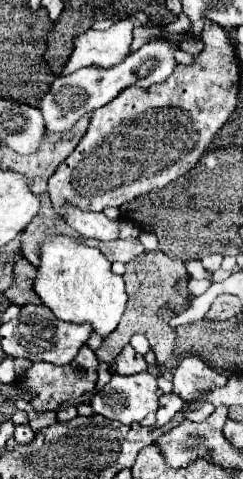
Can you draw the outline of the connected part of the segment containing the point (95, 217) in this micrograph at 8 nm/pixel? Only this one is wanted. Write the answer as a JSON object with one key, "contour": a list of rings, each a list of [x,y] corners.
{"contour":[[[66,206],[66,222],[84,238],[96,238],[96,240],[120,238],[118,222],[108,220],[102,212],[84,212],[74,206]]]}

